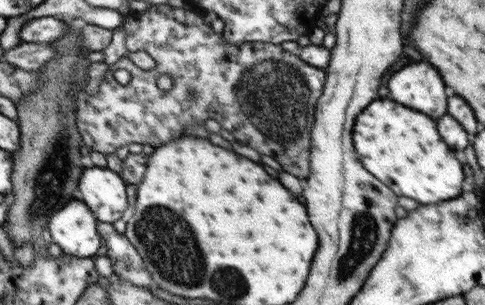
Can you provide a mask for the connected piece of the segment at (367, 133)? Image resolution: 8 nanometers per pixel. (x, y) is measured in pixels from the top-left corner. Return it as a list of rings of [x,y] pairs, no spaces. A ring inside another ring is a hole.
[[[374,100],[354,124],[354,148],[364,168],[374,174],[396,197],[406,196],[420,204],[436,204],[462,195],[466,189],[462,164],[440,138],[436,122],[392,100]]]

